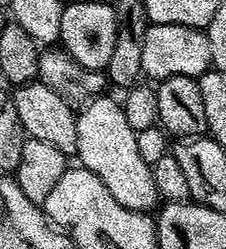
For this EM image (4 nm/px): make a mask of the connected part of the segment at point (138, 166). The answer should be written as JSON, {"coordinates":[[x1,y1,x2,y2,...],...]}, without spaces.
{"coordinates":[[109,96,96,98,77,113,78,148,75,157,79,165,86,167,106,188,110,188,110,196,131,210,152,212,161,201,158,188,154,184,154,176,149,162,138,156,138,140,136,131,130,128,126,120,126,112,119,101]]}

